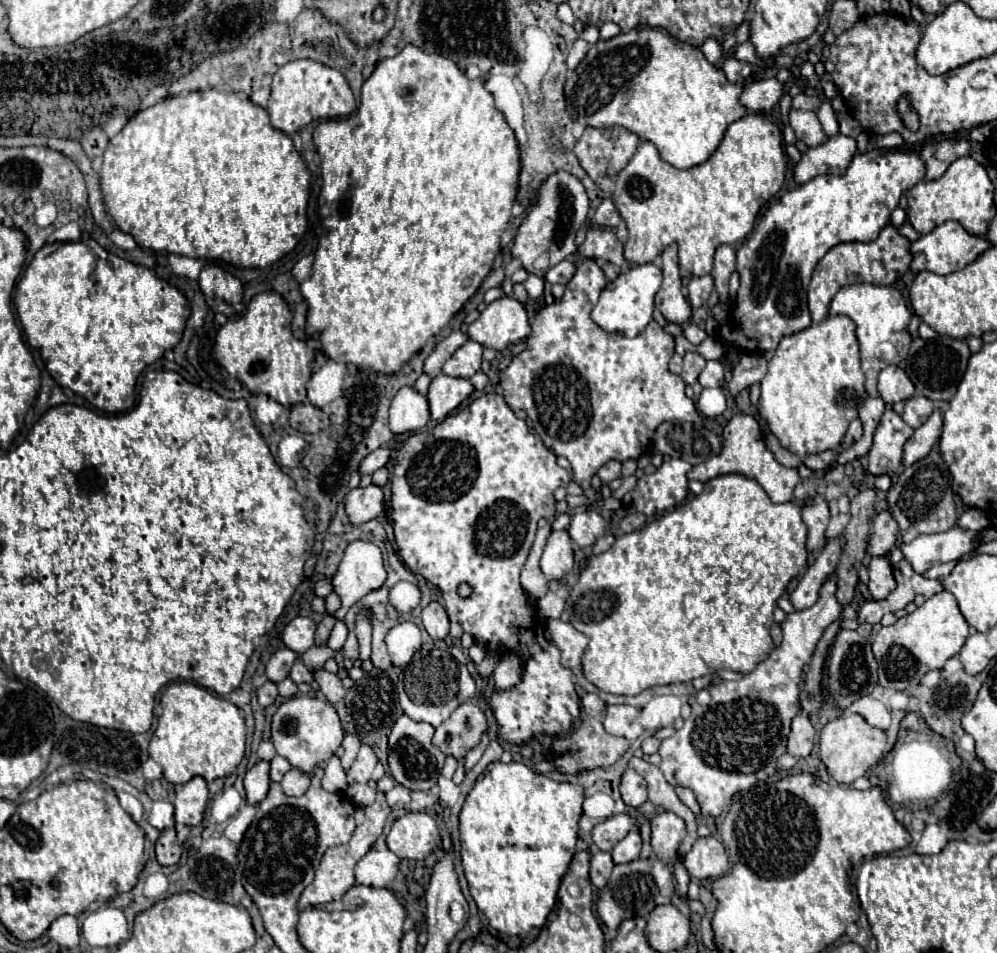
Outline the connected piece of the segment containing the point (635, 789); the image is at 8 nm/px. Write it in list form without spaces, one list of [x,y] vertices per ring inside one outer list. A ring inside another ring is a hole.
[[[626,769],[620,781],[622,801],[630,807],[640,807],[646,801],[646,781],[634,769]]]

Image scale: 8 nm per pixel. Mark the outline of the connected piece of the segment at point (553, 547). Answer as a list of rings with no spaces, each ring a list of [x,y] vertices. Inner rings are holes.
[[[552,531],[540,559],[542,573],[552,581],[562,579],[572,567],[574,567],[574,551],[568,531]]]

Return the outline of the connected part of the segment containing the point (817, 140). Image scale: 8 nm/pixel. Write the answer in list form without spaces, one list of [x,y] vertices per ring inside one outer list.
[[[792,109],[790,111],[790,125],[792,125],[796,137],[802,139],[808,147],[818,147],[828,139],[814,111]]]

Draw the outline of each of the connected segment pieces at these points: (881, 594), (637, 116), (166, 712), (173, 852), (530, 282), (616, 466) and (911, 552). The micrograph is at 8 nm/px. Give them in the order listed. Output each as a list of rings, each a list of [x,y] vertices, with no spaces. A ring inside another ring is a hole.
[[[872,557],[868,563],[868,575],[870,575],[868,589],[876,601],[884,599],[888,593],[894,591],[896,581],[894,581],[892,565],[886,557]]]
[[[638,27],[628,33],[620,33],[612,39],[600,39],[580,61],[580,67],[570,73],[564,93],[566,103],[576,121],[588,127],[626,127],[636,133],[640,139],[652,141],[662,159],[678,169],[690,169],[704,163],[720,145],[724,131],[730,123],[738,121],[748,113],[740,105],[740,93],[746,83],[730,83],[722,69],[706,61],[700,47],[678,41],[672,35],[666,35],[662,29]]]
[[[176,681],[176,683],[170,683],[166,687],[166,691],[162,693],[160,707],[162,707],[162,715],[158,717],[158,727],[150,739],[148,753],[162,767],[168,783],[182,785],[182,783],[188,783],[188,779],[192,779],[196,775],[204,777],[210,783],[216,777],[226,777],[232,771],[236,771],[236,767],[240,765],[240,761],[244,757],[246,725],[244,725],[242,711],[232,701],[226,701],[220,695],[216,695],[196,683]]]
[[[168,827],[160,833],[156,841],[156,859],[160,865],[176,865],[182,855],[182,845],[176,843],[174,827]]]
[[[530,275],[530,277],[524,281],[524,287],[526,287],[526,291],[528,291],[528,297],[536,301],[536,299],[542,297],[544,279],[536,279],[536,275]]]
[[[608,461],[604,467],[598,469],[598,477],[600,477],[600,481],[602,481],[604,485],[608,485],[608,483],[614,481],[614,479],[620,479],[620,477],[622,477],[622,475],[620,475],[620,463],[618,463],[618,461]]]
[[[958,527],[946,533],[920,535],[912,543],[900,545],[904,559],[912,565],[916,573],[926,573],[932,565],[942,565],[960,559],[976,547],[976,531],[964,531]]]

